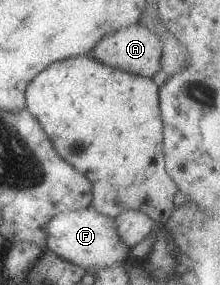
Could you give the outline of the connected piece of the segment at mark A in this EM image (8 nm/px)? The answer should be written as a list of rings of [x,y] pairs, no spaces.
[[[139,22],[102,37],[100,45],[92,47],[92,51],[86,53],[86,55],[100,61],[100,63],[104,63],[104,65],[114,67],[114,69],[120,69],[136,76],[151,78],[161,70],[162,43],[160,43],[158,35],[144,28]]]

